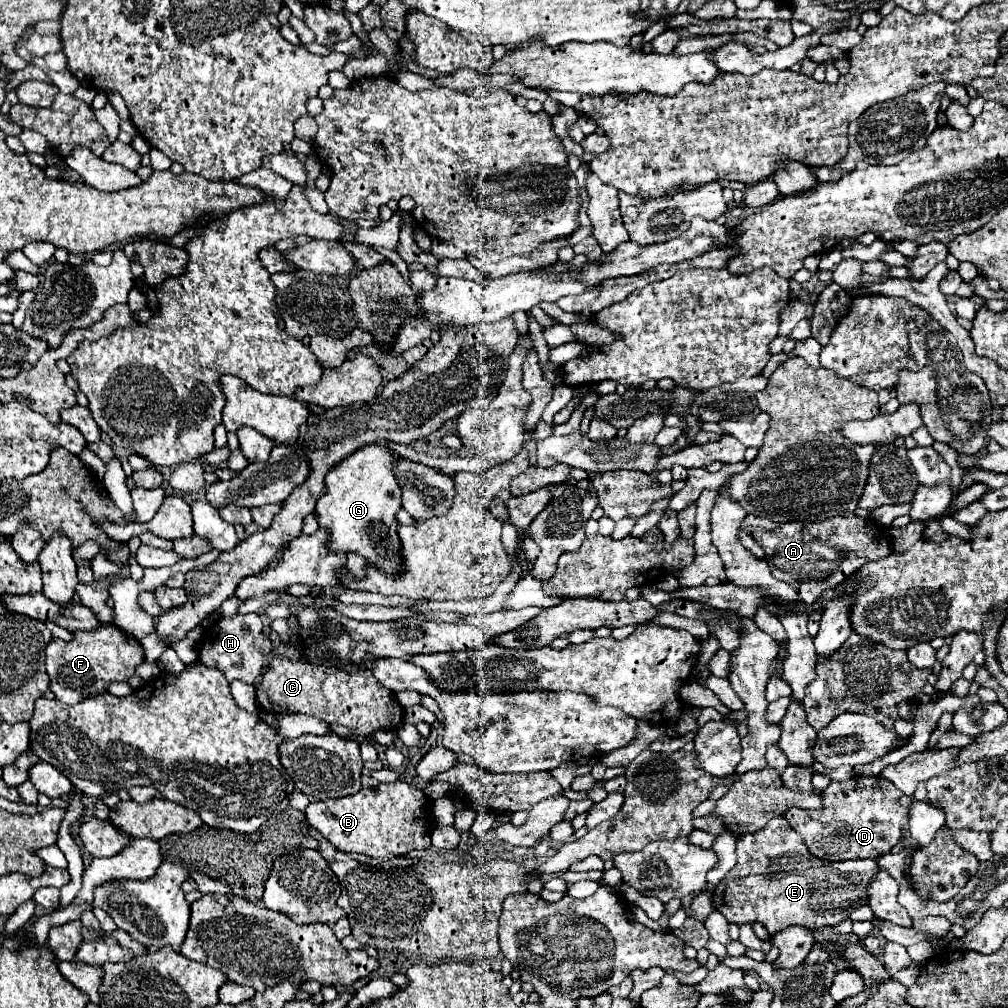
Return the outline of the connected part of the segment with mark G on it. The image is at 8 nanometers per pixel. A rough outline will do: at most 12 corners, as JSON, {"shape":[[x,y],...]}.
{"shape":[[365,445],[325,475],[331,553],[403,571],[393,453]]}

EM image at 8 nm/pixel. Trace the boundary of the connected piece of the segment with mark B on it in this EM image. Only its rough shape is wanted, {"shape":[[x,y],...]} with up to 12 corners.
{"shape":[[363,775],[309,803],[339,851],[391,859],[431,845],[425,793]]}

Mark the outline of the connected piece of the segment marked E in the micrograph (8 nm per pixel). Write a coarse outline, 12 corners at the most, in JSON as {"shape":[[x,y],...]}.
{"shape":[[785,817],[737,837],[713,889],[727,921],[837,925],[877,859],[829,863]]}

